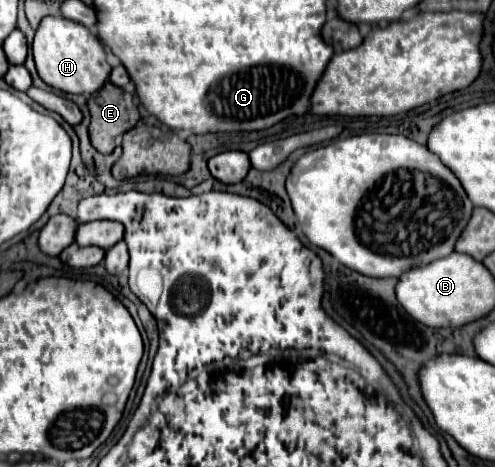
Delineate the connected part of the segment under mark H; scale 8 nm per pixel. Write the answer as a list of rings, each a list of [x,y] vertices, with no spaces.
[[[46,16],[40,22],[32,44],[32,54],[38,76],[48,86],[68,94],[92,94],[100,90],[112,70],[106,62],[106,50],[102,40],[82,24],[66,20],[62,16]]]

